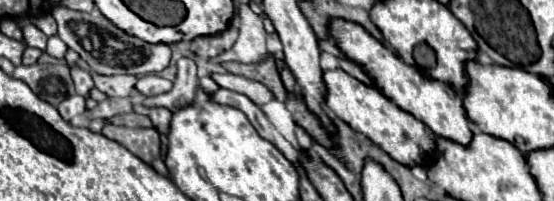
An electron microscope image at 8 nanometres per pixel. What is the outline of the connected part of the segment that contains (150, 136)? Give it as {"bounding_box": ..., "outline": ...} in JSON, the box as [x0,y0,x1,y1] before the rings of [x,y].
{"bounding_box":[102,124,160,164],"outline":[[[106,124],[102,134],[110,140],[120,142],[126,150],[130,150],[146,164],[150,164],[154,158],[160,156],[160,134],[156,128],[126,128]]]}

